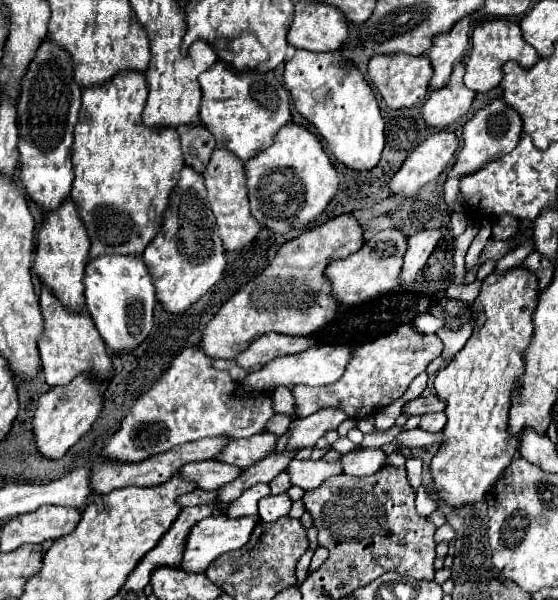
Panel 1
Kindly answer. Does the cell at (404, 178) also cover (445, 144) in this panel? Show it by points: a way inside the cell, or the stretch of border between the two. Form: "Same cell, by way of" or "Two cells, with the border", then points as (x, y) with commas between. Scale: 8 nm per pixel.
Same cell, by way of (410, 164)

